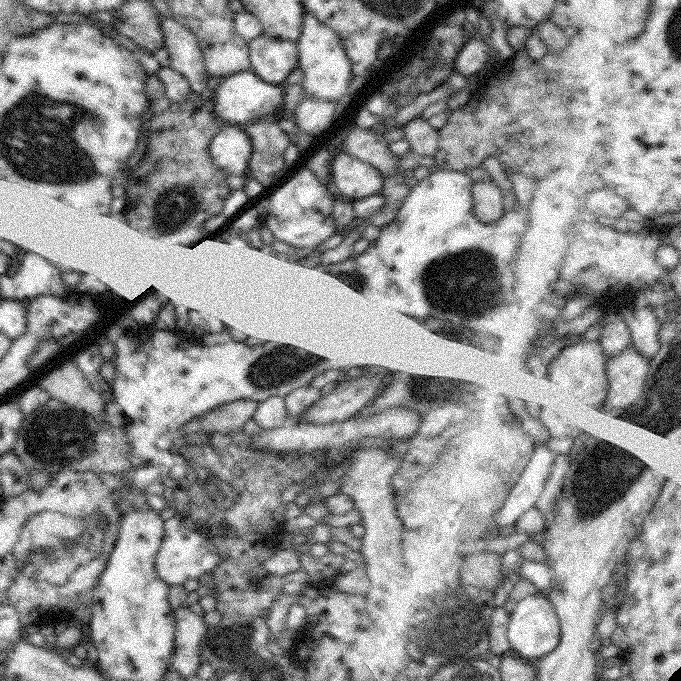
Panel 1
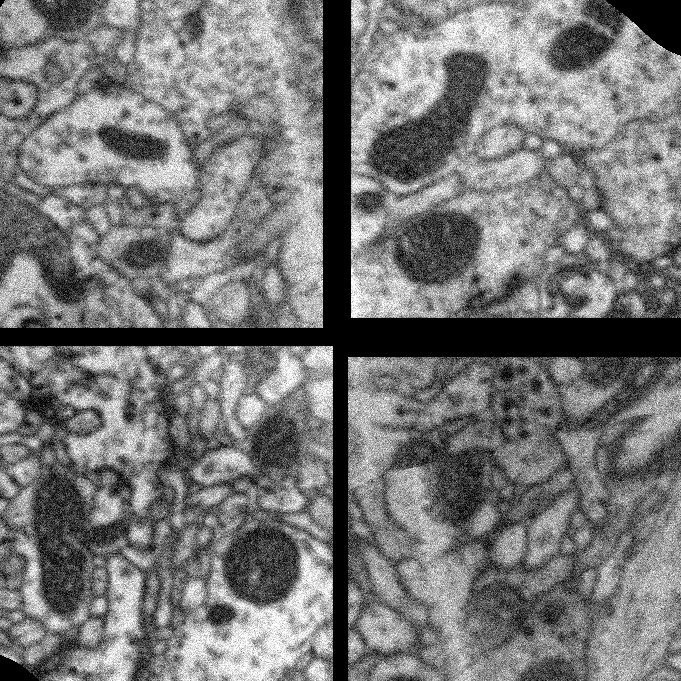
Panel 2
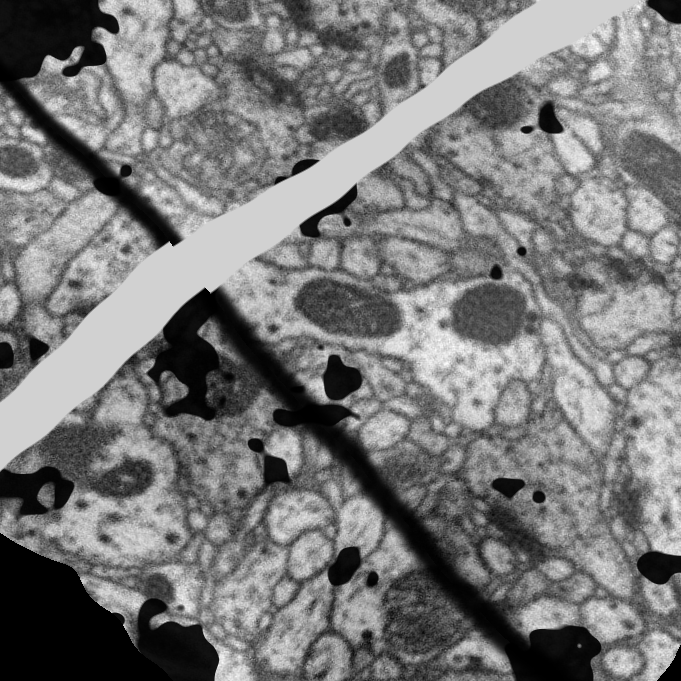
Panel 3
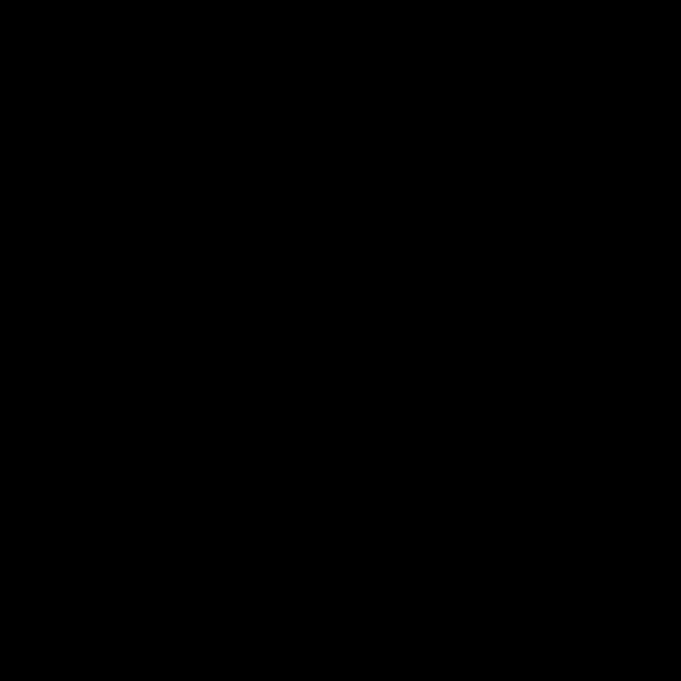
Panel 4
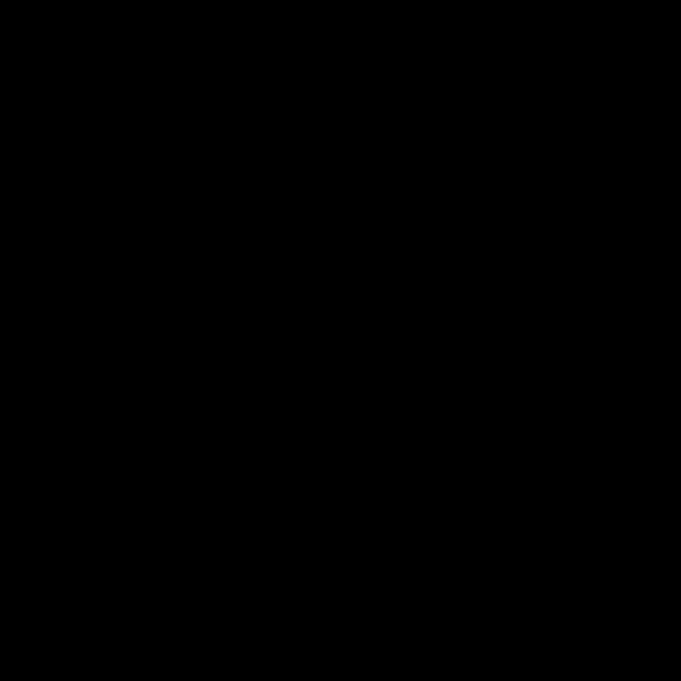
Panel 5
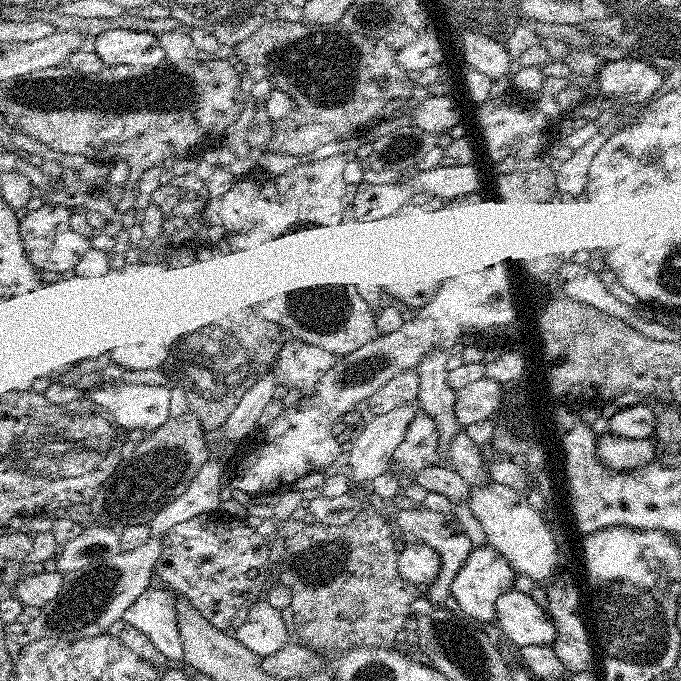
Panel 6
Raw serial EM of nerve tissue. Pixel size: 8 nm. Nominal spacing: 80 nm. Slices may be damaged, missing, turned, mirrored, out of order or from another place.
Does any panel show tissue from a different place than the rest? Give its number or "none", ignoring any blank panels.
2

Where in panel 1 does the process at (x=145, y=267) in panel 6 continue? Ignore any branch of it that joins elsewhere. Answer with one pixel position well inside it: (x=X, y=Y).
(x=185, y=554)

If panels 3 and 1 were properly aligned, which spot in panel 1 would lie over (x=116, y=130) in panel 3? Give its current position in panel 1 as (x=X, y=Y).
(x=124, y=508)

